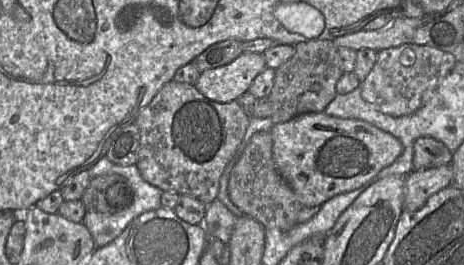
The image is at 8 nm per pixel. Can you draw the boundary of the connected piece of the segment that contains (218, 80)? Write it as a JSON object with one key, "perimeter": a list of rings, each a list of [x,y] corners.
{"perimeter":[[[243,52],[228,64],[201,72],[194,86],[213,101],[230,102],[247,92],[266,67],[263,54]]]}

